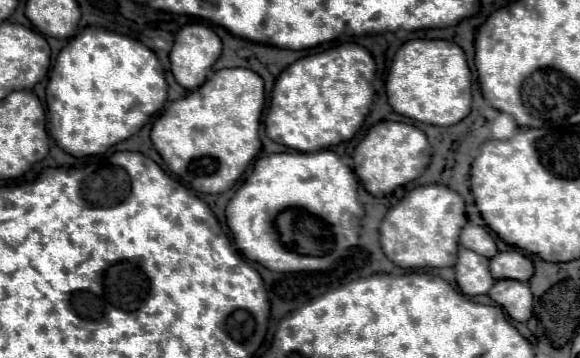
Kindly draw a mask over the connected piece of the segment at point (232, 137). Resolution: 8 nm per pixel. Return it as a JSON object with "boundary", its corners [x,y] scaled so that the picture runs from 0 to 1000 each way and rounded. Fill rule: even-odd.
{"boundary":[[[419,187],[371,198],[367,215],[357,221],[343,249],[329,254],[326,265],[305,277],[305,282],[295,282],[295,304],[288,299],[274,321],[274,332],[264,344],[267,388],[264,388],[264,360],[260,360],[260,394],[271,416],[271,427],[288,455],[288,466],[302,489],[309,489],[319,511],[326,511],[336,534],[343,534],[343,539],[395,534],[405,517],[405,506],[422,483],[429,455],[450,422],[447,338],[450,338],[453,288],[457,288],[453,221],[440,198],[419,193]]]}

